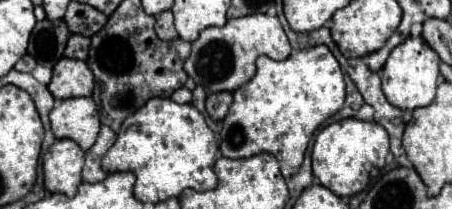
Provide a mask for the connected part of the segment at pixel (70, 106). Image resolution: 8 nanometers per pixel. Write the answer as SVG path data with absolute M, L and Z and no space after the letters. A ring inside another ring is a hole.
M72 97L56 103L50 111L52 133L56 139L72 139L88 151L100 133L100 117L92 97Z

